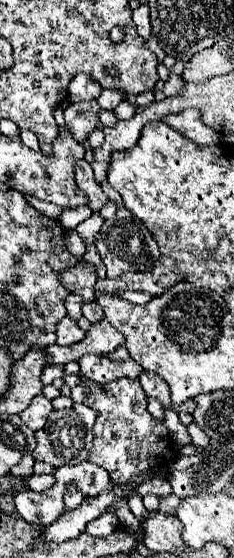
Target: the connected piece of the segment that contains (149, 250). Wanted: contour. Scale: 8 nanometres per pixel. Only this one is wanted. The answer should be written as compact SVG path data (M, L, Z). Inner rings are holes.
M125 207L115 213L113 219L107 219L101 227L101 233L97 235L97 251L107 267L107 277L117 279L125 273L137 273L137 271L151 271L153 265L159 261L161 253L153 239L153 235L147 231L147 227L131 215Z

